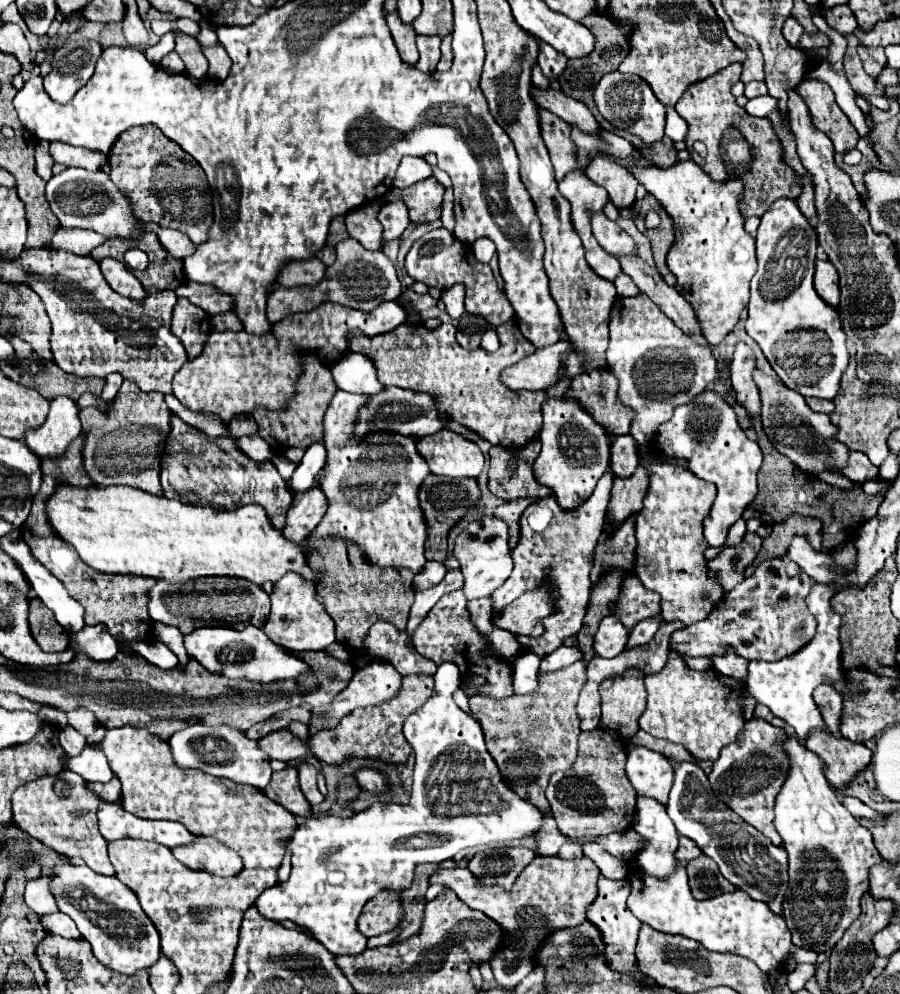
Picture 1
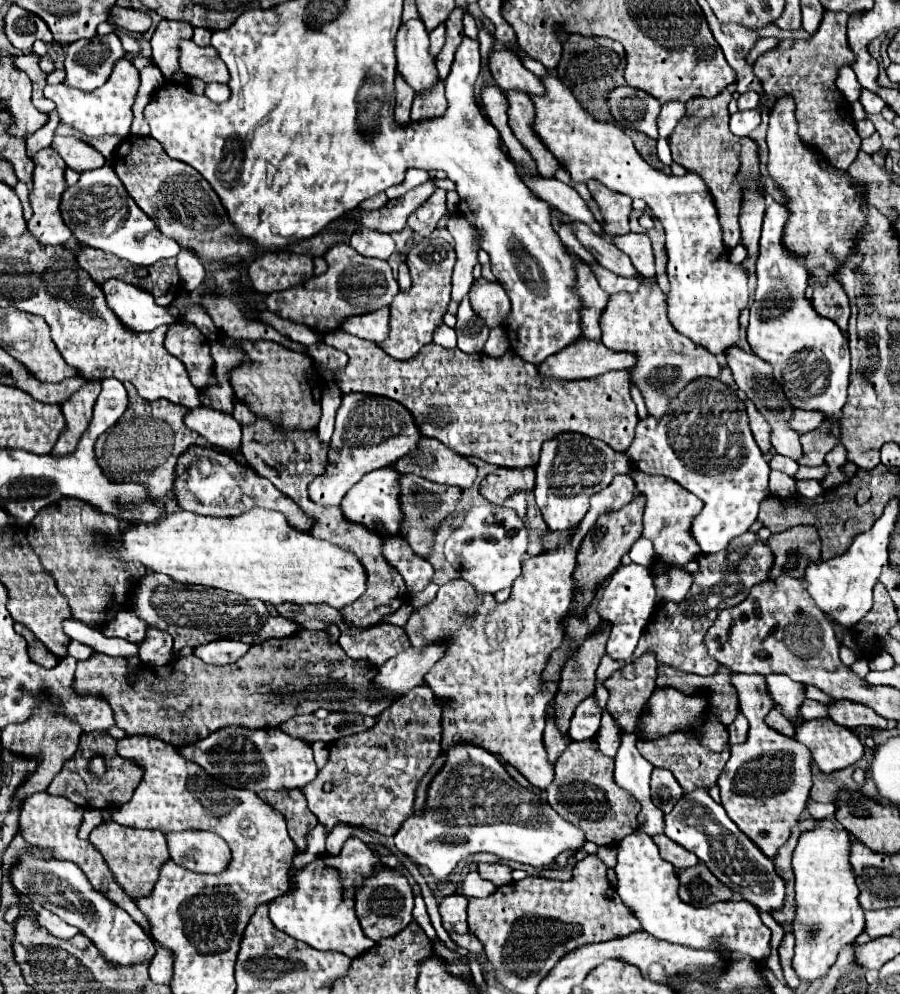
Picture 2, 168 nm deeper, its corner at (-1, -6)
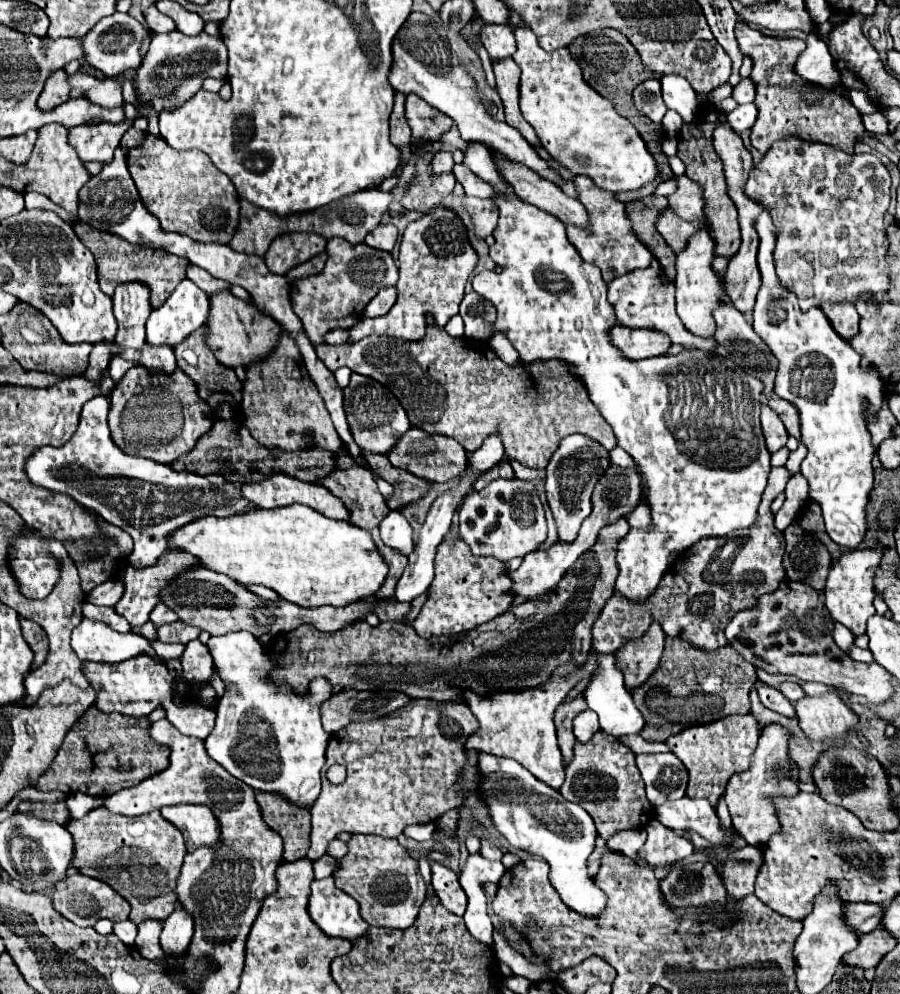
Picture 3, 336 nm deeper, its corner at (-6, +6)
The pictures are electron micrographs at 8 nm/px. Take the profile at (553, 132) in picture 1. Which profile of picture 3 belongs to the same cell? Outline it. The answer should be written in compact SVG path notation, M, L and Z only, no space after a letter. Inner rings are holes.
M504 57L504 59L494 59L494 75L496 75L496 83L500 89L500 99L504 103L504 111L506 111L506 123L514 129L518 129L522 133L522 137L530 143L530 145L540 145L538 137L534 135L534 129L526 123L526 119L522 119L520 107L518 107L518 79L520 79L520 71L514 63L512 57Z

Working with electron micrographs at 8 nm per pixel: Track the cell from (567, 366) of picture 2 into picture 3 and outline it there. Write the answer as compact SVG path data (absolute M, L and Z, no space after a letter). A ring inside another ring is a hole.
M616 325L610 331L610 339L630 359L648 359L648 357L664 355L672 345L668 335L664 335L662 331L630 329L624 325Z

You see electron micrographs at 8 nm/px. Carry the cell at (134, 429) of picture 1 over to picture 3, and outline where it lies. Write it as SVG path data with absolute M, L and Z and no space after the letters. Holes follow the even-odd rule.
M132 367L110 395L108 423L114 443L122 451L170 465L174 459L190 451L200 435L210 431L214 413L202 399L198 399L194 381L182 371L170 373L168 379L166 375L150 373L144 367Z

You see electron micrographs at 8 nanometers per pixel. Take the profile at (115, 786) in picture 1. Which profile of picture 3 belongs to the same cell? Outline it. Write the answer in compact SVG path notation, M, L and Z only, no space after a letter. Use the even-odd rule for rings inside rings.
M94 705L68 729L58 753L56 761L40 775L36 783L32 783L38 791L64 791L84 793L96 797L110 797L124 787L134 787L142 779L148 779L162 769L168 767L170 749L166 745L156 743L150 737L152 723L148 717L136 719L126 717L122 713L102 713ZM64 743L70 743L64 759Z

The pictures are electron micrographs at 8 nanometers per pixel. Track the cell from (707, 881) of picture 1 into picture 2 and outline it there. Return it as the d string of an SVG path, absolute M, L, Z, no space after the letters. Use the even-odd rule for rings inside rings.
M703 863L679 871L679 897L693 907L707 907L715 901L729 901L731 891Z

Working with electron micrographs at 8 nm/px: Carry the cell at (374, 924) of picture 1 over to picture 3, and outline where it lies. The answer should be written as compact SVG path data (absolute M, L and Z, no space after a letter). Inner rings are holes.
M352 835L348 841L348 853L338 861L332 877L342 891L358 901L362 919L370 925L408 929L414 925L420 905L426 899L426 883L418 871L418 863L396 839Z

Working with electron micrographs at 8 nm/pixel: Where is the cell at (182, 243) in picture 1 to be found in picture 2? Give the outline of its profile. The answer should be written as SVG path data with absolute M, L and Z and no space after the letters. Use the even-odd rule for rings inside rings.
M181 249L181 253L177 255L177 271L183 281L183 287L191 293L195 293L205 279L205 269L201 265L201 259L197 257L197 253L189 249Z

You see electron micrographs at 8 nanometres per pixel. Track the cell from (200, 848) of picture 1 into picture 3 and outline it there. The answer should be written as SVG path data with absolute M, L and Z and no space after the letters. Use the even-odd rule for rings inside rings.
M170 805L162 807L160 813L184 835L186 851L192 853L202 845L218 843L220 827L210 807L204 805Z

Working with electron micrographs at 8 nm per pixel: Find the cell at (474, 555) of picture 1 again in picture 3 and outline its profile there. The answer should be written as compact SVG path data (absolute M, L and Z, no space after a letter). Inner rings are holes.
M496 479L482 491L472 491L470 499L462 503L460 535L470 545L474 555L492 555L500 561L524 557L536 551L546 541L546 517L534 483L520 479Z

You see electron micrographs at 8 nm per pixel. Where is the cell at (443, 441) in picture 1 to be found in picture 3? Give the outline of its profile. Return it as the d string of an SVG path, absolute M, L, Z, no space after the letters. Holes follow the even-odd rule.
M410 427L404 435L398 437L396 445L388 451L388 459L394 467L404 469L420 479L432 481L432 483L446 483L458 475L462 475L462 471L466 469L466 449L450 439L450 437L440 437L440 435L430 435L424 433L416 427Z

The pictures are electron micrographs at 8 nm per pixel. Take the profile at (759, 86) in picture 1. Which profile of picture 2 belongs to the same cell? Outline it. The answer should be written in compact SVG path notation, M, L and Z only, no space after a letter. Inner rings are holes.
M753 91L745 93L739 97L737 105L739 105L739 109L759 109L759 95Z

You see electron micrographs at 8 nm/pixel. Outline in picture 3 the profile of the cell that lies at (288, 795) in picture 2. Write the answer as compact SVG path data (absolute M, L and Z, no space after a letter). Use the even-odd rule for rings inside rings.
M256 793L256 803L264 823L284 841L282 859L288 863L304 859L310 847L310 811L290 807L286 799L266 793Z

